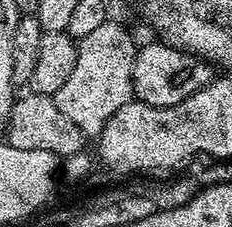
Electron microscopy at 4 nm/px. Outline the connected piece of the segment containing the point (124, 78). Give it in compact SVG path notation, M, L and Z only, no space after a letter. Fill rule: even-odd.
M116 21L99 25L88 37L77 40L75 69L71 69L65 84L52 96L59 110L74 125L79 125L85 136L100 136L107 121L111 121L123 105L134 102L133 74L138 50L139 43L133 40L132 33Z

